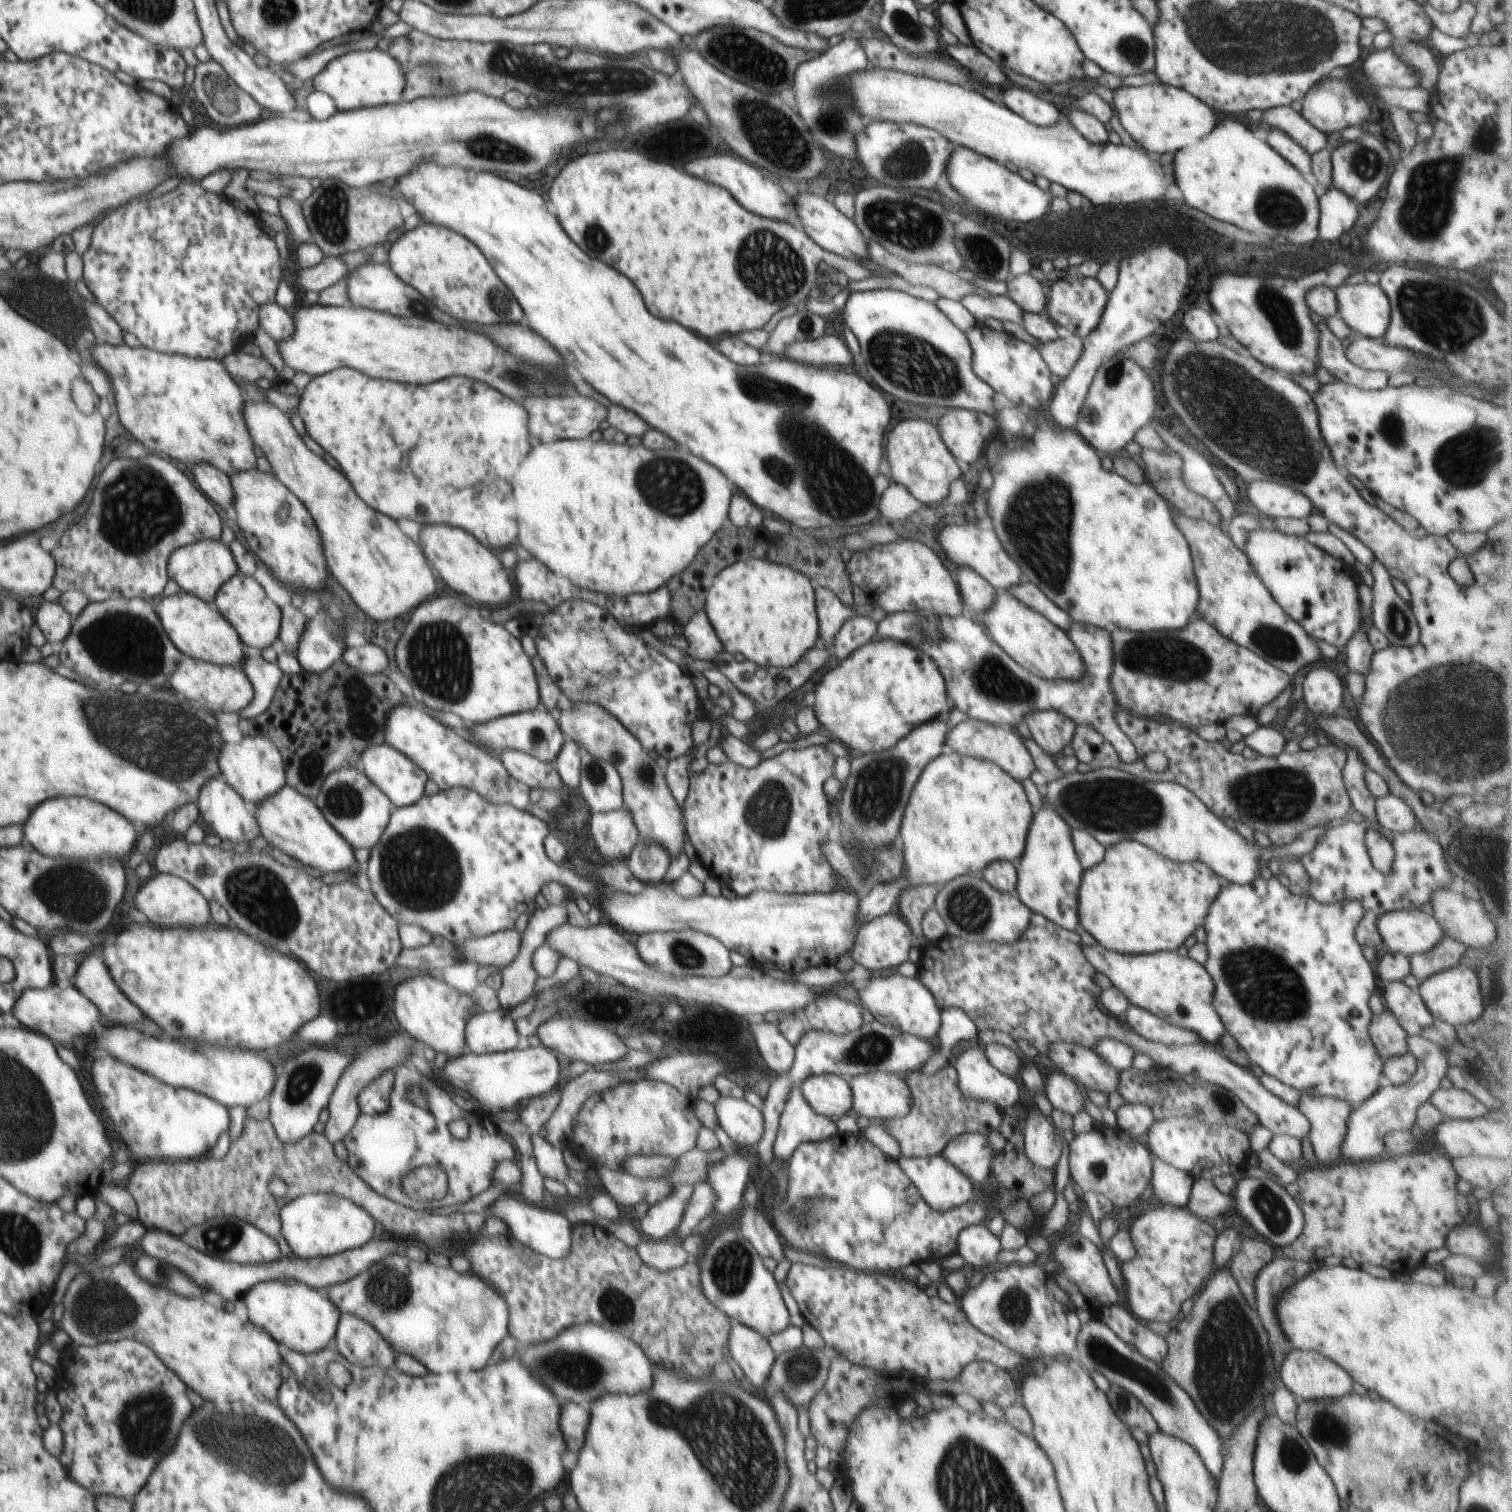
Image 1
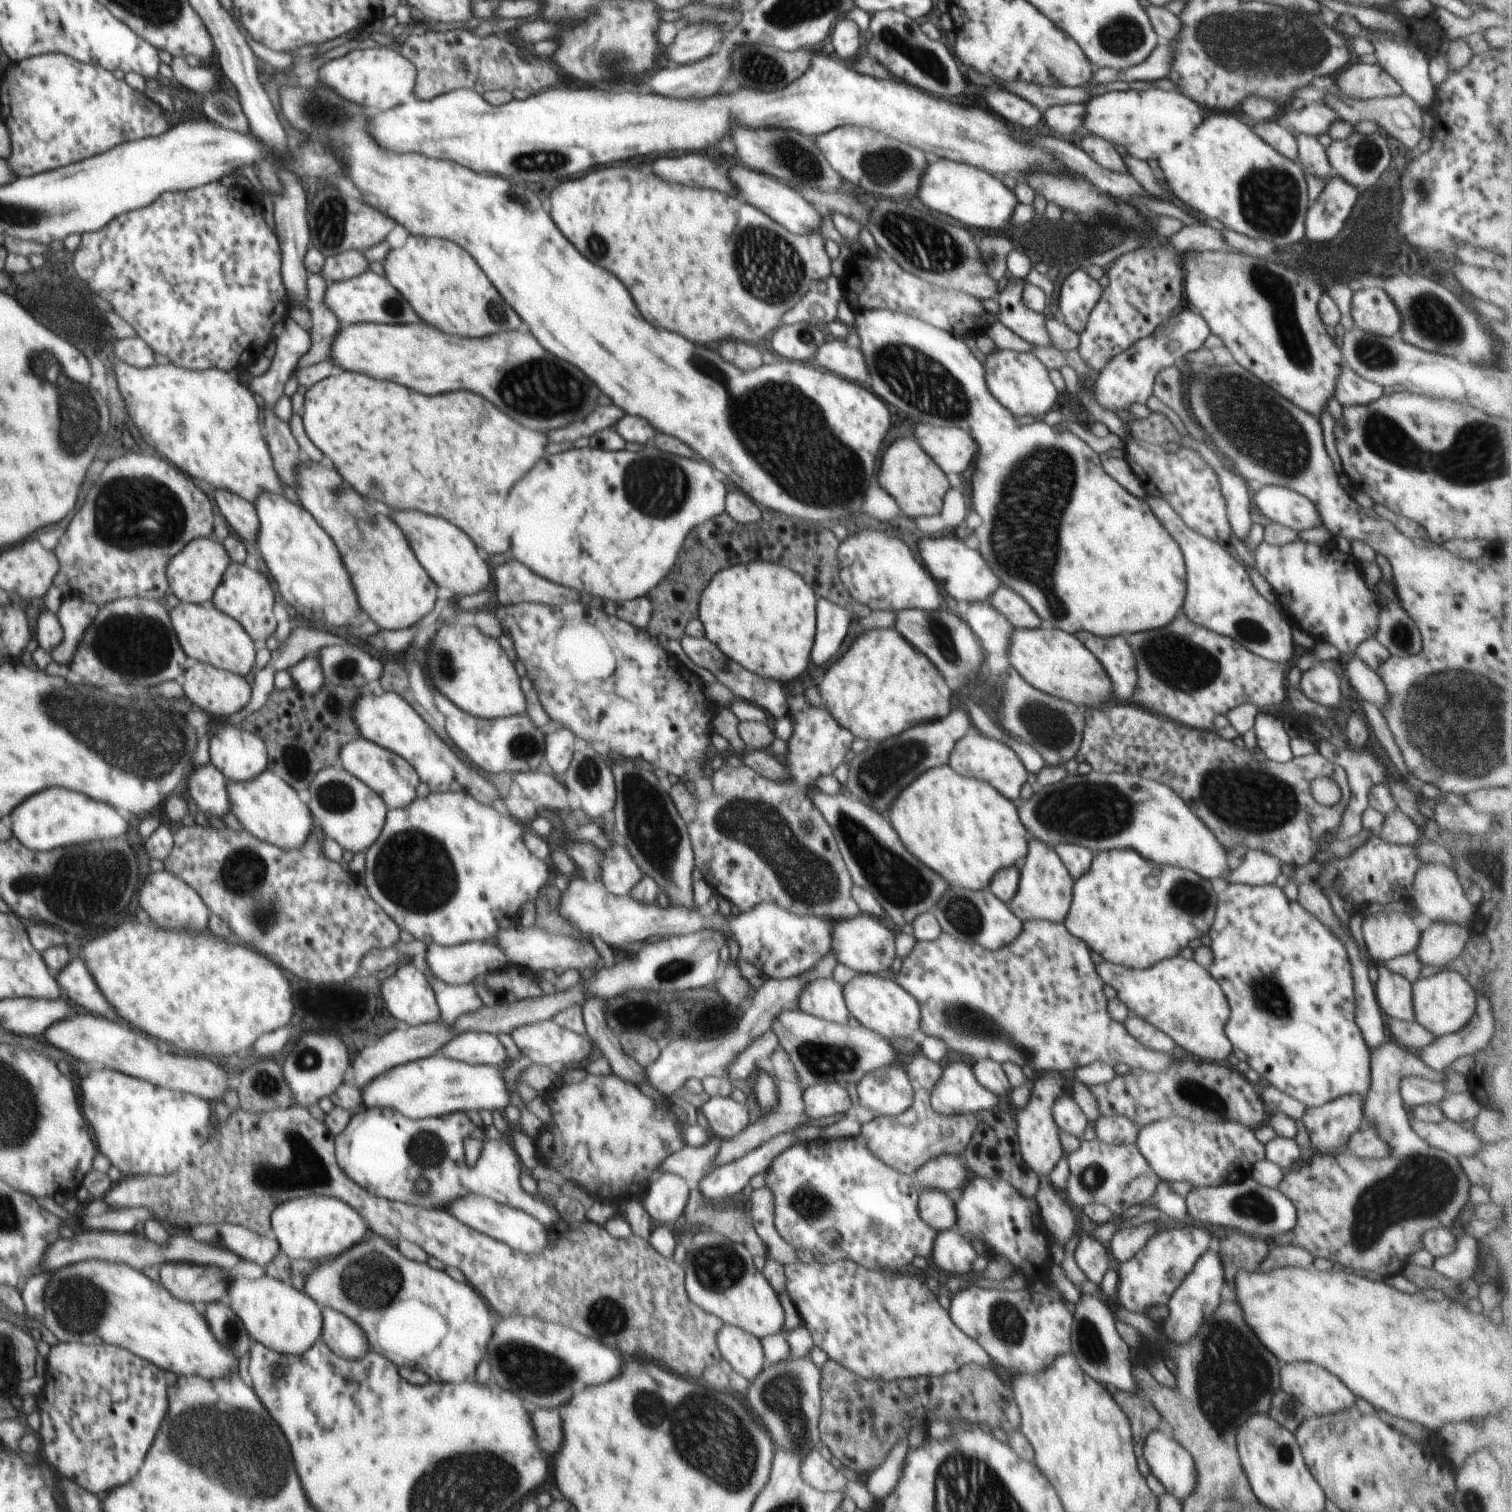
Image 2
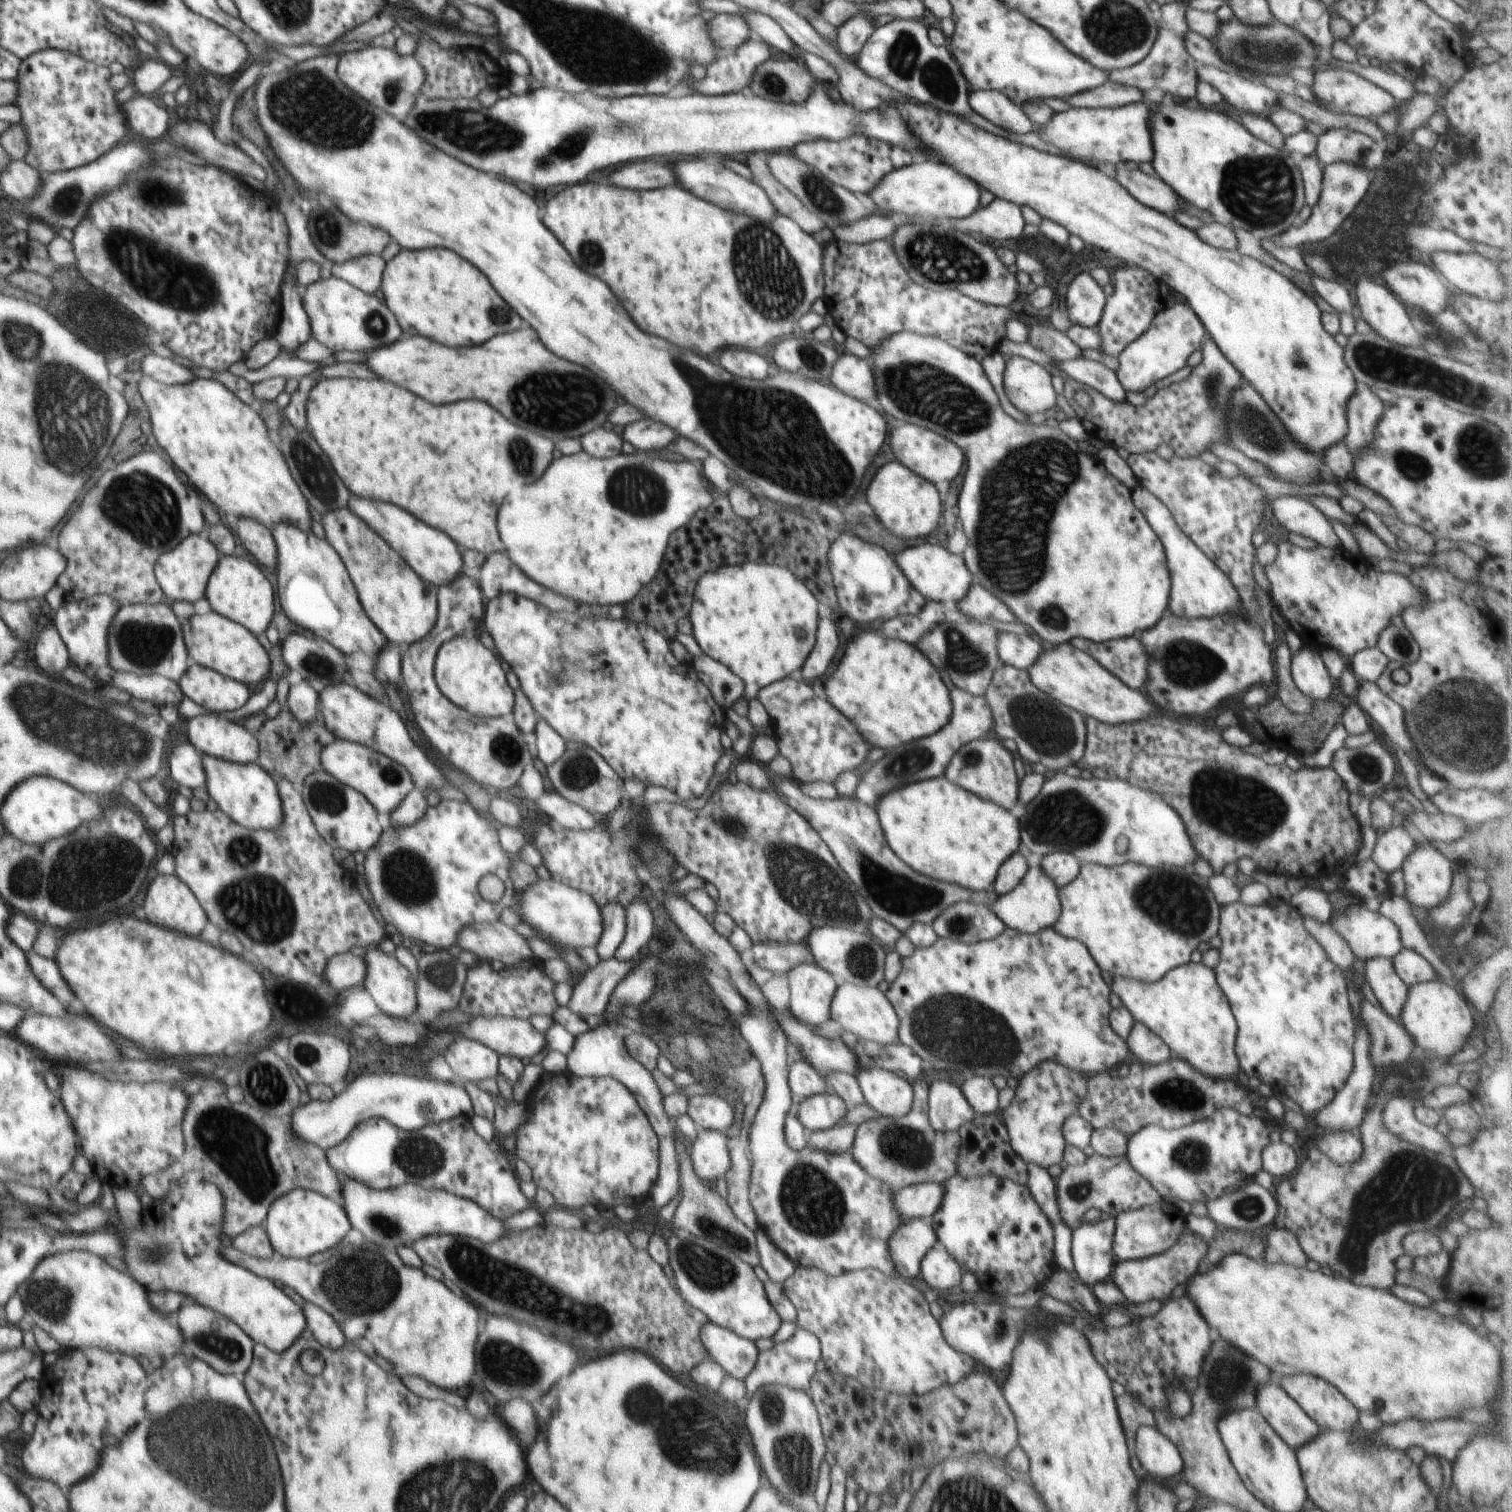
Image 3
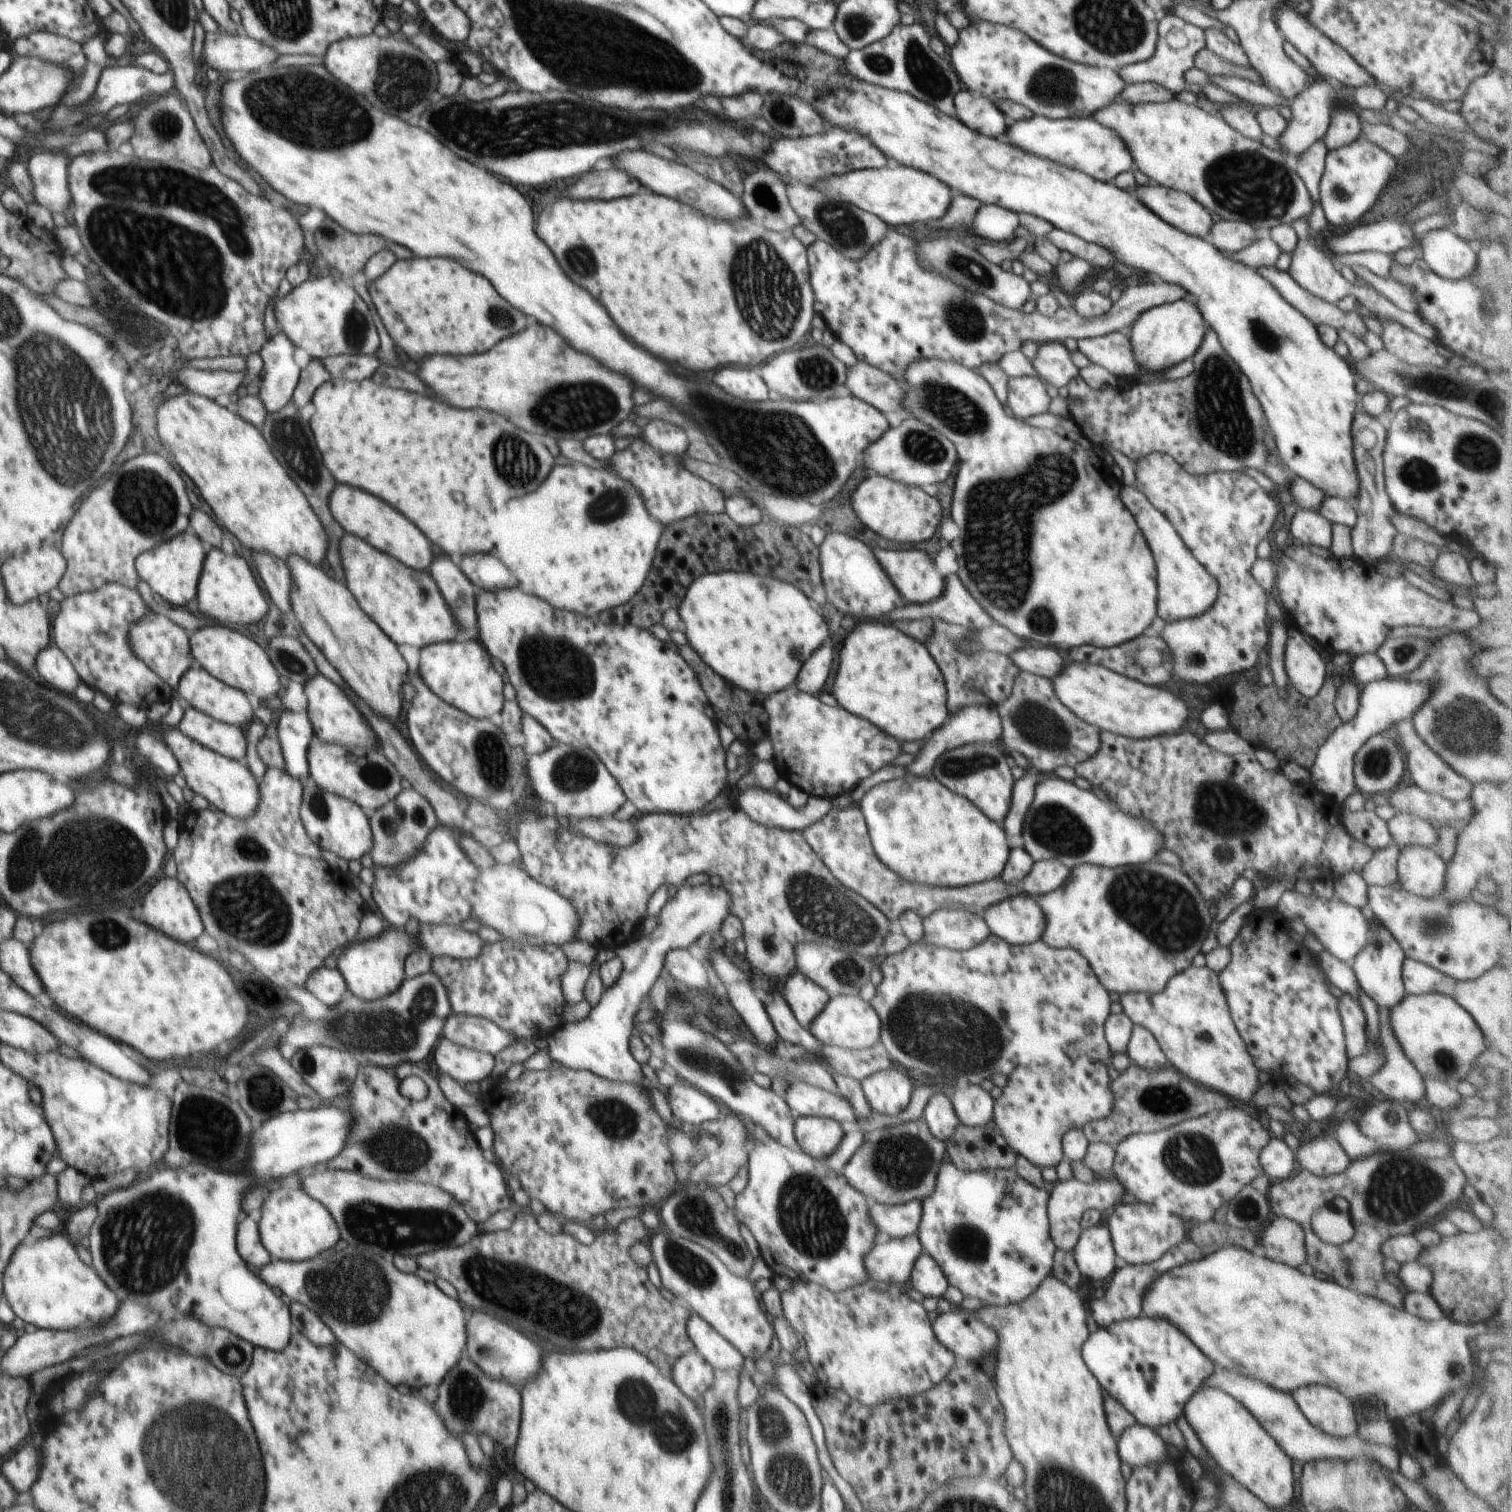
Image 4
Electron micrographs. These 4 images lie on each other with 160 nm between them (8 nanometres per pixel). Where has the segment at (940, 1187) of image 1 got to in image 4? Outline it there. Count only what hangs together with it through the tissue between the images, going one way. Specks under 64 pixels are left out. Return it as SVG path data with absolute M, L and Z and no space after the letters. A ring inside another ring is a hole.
M914 1235L912 1238L880 1239L865 1254L863 1266L870 1281L893 1283L907 1287L915 1260L923 1246Z

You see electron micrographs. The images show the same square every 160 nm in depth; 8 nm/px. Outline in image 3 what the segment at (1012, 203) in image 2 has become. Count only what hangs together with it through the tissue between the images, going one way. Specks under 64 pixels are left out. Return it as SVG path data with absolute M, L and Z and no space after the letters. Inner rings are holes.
M928 158L924 162L910 163L885 174L865 195L874 201L880 213L888 216L906 214L910 220L930 221L959 219L975 213L978 207L982 207L979 204L981 190L967 176L962 176L940 161Z

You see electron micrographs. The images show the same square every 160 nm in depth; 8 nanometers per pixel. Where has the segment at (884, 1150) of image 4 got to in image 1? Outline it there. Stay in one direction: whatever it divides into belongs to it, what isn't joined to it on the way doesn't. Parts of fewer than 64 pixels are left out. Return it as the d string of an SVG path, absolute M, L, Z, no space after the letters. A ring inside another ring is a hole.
M951 1063L943 1067L934 1078L938 1080L936 1084L928 1076L918 1072L918 1078L914 1078L912 1082L912 1109L903 1118L889 1120L885 1126L886 1132L900 1144L901 1156L906 1158L941 1155L944 1148L962 1134L988 1135L1000 1128L1003 1113L1001 1109L992 1102L962 1096L962 1092L958 1090L958 1072Z

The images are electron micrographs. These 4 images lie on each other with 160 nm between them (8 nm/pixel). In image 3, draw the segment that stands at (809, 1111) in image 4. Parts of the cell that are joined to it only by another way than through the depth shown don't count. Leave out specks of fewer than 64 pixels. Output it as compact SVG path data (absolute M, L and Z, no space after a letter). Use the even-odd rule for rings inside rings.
M801 1059L790 1061L787 1081L793 1100L798 1099L798 1102L812 1095L823 1095L832 1091L826 1078Z

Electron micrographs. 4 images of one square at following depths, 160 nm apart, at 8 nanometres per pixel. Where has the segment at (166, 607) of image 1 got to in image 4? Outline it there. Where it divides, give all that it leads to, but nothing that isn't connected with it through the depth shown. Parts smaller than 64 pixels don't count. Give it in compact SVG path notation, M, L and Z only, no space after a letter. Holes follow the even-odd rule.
M220 624L214 628L204 626L190 635L190 638L194 658L198 659L197 664L205 668L206 672L213 675L216 680L221 680L245 695L254 697L257 703L268 700L274 694L278 695L284 681L274 668L269 654L266 654L254 640Z

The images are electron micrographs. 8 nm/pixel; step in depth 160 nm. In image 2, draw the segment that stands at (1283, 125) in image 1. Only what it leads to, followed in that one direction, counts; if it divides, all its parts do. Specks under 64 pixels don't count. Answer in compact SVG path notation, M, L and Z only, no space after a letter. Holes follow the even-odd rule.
M1294 135L1297 140L1297 153L1300 164L1304 166L1306 174L1316 176L1316 178L1330 178L1332 168L1329 165L1326 149L1320 141L1313 136Z

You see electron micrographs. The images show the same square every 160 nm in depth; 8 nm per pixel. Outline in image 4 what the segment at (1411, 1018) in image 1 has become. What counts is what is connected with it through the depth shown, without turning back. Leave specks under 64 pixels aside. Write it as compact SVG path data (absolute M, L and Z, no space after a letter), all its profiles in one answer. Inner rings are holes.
M1374 923L1371 940L1355 956L1351 967L1353 968L1359 987L1376 1002L1380 1008L1391 1010L1407 994L1402 976L1402 967L1405 962L1405 952L1396 942L1390 931L1382 924Z

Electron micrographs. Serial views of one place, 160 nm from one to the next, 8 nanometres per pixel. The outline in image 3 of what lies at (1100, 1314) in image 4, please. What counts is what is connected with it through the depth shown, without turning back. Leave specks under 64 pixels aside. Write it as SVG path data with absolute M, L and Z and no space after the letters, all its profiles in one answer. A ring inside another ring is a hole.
M1187 1230L1179 1236L1173 1247L1156 1257L1119 1261L1114 1268L1112 1280L1130 1304L1140 1304L1148 1300L1168 1300L1199 1270L1198 1262L1203 1260L1206 1254L1206 1239Z

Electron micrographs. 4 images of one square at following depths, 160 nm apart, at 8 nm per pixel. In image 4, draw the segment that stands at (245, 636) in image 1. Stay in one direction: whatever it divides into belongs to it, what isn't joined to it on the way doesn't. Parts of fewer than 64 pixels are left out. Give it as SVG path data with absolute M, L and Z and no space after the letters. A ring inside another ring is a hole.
M209 548L210 558L206 558L206 574L202 574L202 586L197 586L197 610L204 617L216 623L235 626L248 631L248 624L257 624L268 612L268 600L258 586L248 562L236 554L228 556L219 548Z

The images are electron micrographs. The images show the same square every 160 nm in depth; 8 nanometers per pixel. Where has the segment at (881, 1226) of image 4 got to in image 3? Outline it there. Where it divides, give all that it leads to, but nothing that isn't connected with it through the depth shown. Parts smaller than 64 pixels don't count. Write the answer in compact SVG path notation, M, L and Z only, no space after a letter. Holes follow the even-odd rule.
M922 1183L904 1187L893 1196L895 1210L901 1216L902 1223L912 1219L931 1221L938 1210L943 1197L943 1183Z

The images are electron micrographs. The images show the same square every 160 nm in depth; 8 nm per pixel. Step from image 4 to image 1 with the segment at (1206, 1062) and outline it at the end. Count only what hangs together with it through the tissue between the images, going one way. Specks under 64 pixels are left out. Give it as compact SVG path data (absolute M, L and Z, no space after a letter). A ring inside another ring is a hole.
M1080 944L1082 950L1088 954L1088 962L1094 966L1095 971L1106 974L1113 986L1126 996L1129 1005L1162 1016L1172 1026L1194 1030L1209 1045L1221 1042L1225 1027L1214 1010L1214 982L1204 965L1189 957L1180 956L1176 951L1120 954L1106 950L1100 944Z

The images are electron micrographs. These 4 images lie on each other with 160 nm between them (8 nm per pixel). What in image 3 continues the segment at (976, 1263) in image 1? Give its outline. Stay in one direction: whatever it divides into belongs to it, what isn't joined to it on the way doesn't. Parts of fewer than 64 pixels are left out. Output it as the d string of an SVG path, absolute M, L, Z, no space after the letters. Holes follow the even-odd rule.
M937 1241L921 1260L920 1274L930 1288L949 1294L951 1288L960 1284L964 1271L945 1246Z

